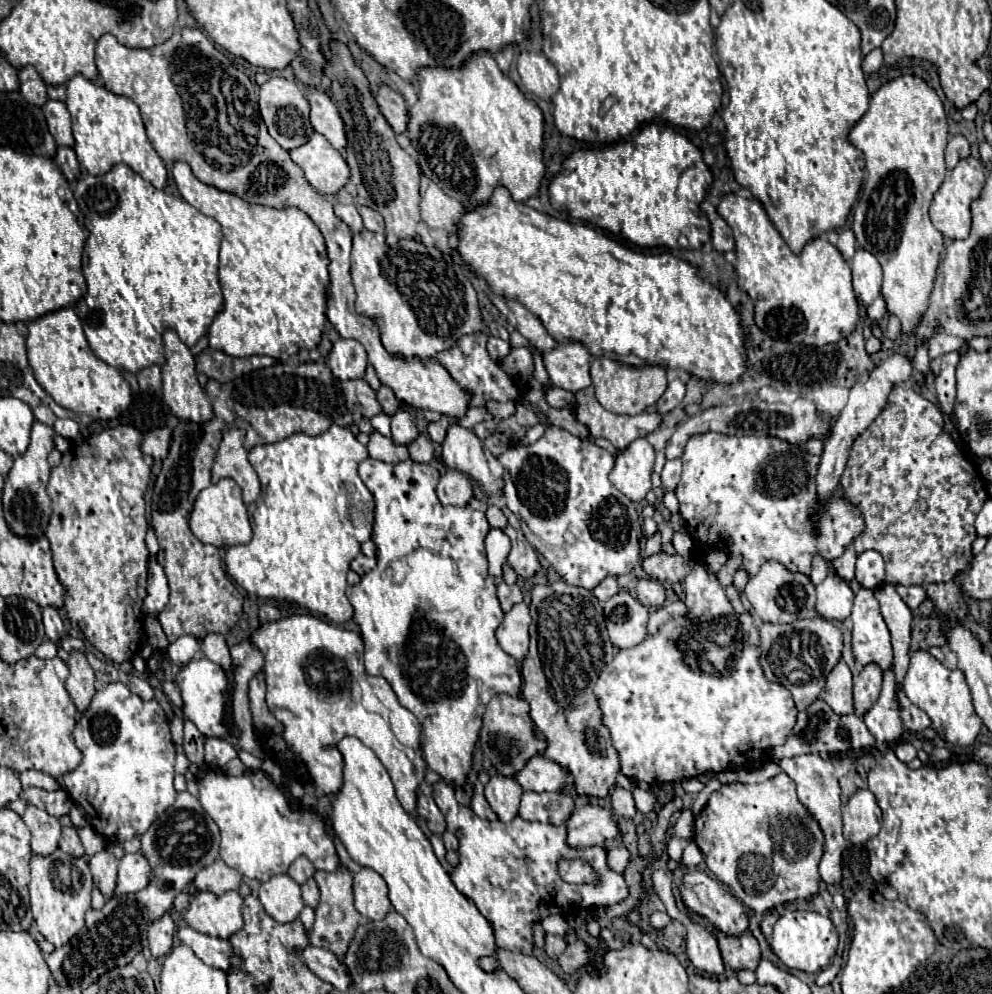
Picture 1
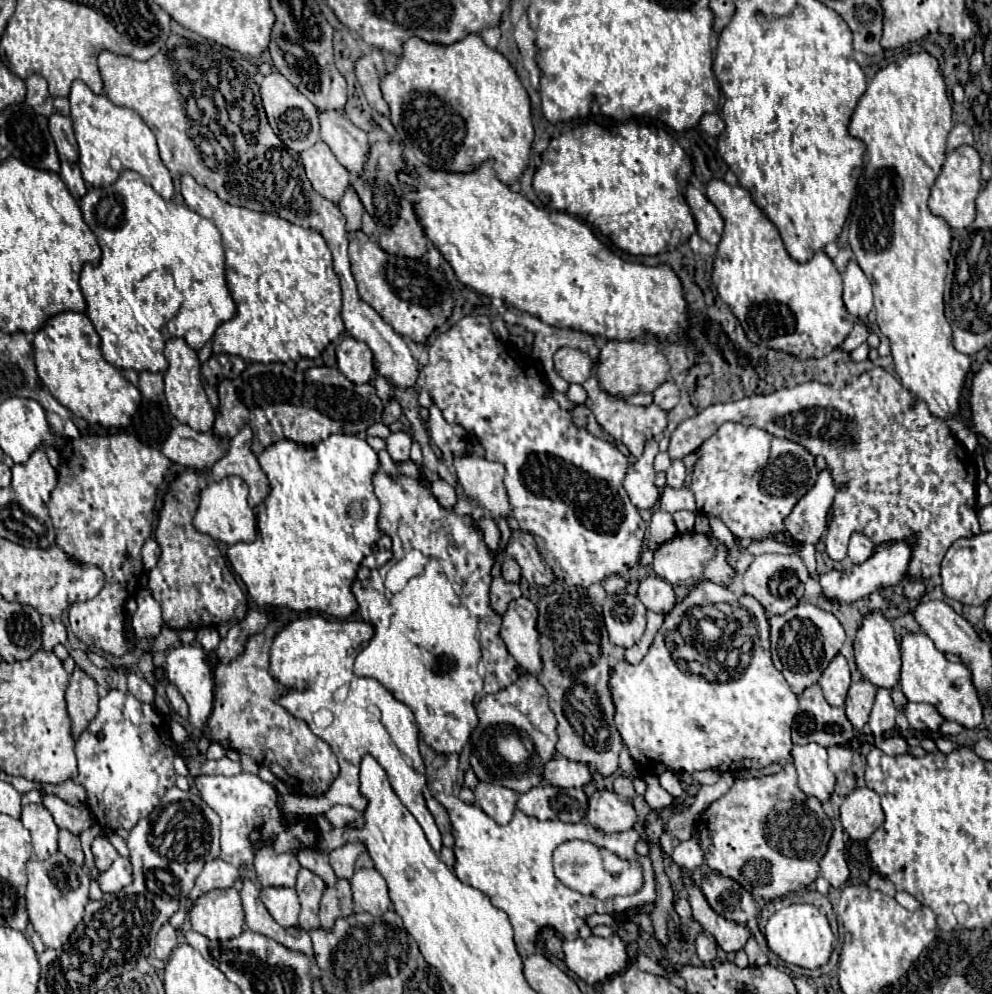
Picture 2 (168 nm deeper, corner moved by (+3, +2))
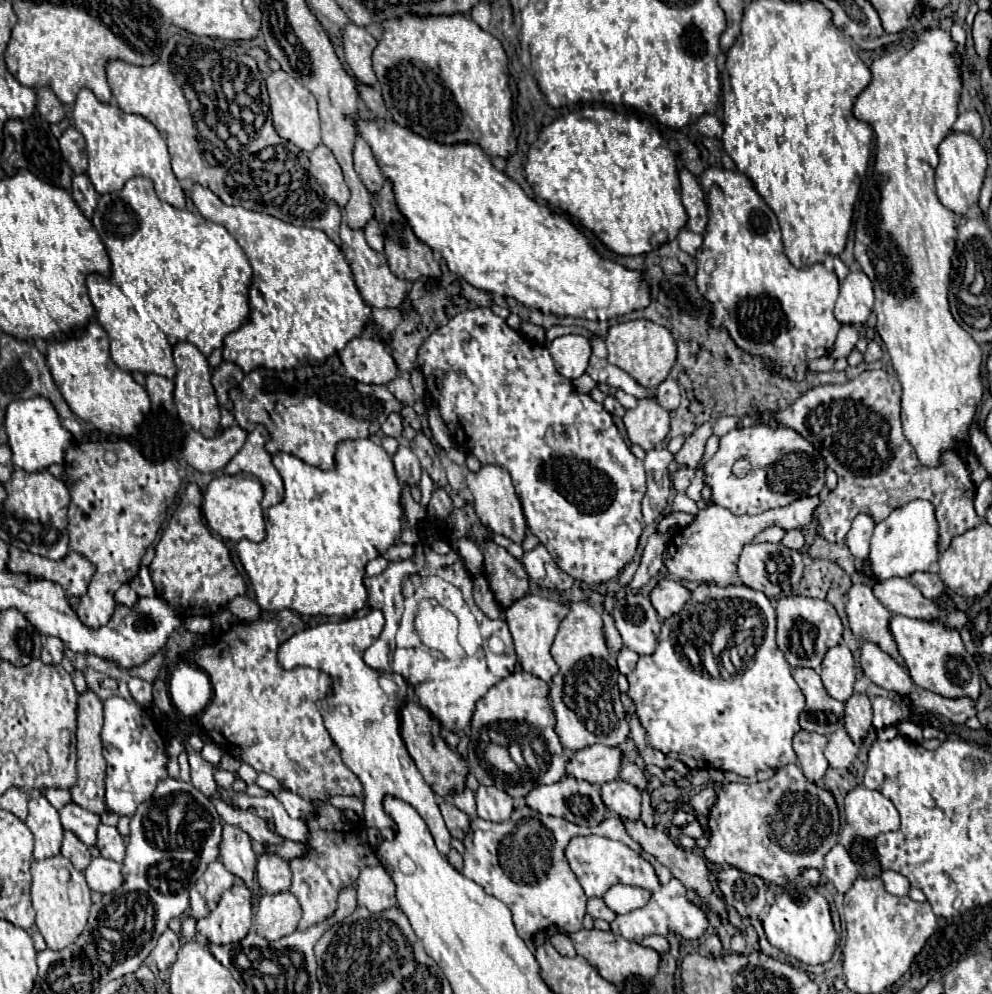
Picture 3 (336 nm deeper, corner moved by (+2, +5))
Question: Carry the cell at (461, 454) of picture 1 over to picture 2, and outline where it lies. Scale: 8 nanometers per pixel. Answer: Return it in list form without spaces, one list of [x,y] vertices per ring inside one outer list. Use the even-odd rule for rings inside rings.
[[[457,455],[453,459],[457,479],[463,485],[469,499],[473,499],[479,507],[491,511],[491,517],[507,517],[509,501],[503,487],[505,467],[501,463],[493,463],[489,459],[479,459],[477,455]]]

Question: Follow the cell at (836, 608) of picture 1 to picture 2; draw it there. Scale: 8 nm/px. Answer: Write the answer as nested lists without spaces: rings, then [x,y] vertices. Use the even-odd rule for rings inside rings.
[[[893,543],[893,545],[881,545],[881,547],[875,547],[875,553],[871,555],[871,559],[867,559],[863,565],[853,565],[849,569],[833,569],[825,575],[819,575],[816,571],[816,560],[813,558],[816,554],[815,546],[812,544],[803,544],[801,551],[798,552],[799,556],[803,559],[809,574],[813,577],[817,577],[821,589],[823,589],[823,595],[825,599],[829,601],[835,601],[839,605],[851,605],[855,603],[857,599],[865,597],[865,595],[871,595],[873,591],[879,591],[881,587],[891,587],[891,585],[897,585],[903,577],[905,577],[905,571],[907,571],[907,563],[909,563],[909,557],[911,557],[911,547],[905,545],[905,543]]]

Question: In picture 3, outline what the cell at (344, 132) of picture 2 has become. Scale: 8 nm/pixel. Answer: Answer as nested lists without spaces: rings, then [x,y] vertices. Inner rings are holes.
[[[358,138],[354,146],[354,170],[358,172],[360,180],[364,182],[370,194],[380,192],[384,184],[384,176],[380,172],[380,166],[374,160],[374,154],[370,152],[370,146],[362,138]]]

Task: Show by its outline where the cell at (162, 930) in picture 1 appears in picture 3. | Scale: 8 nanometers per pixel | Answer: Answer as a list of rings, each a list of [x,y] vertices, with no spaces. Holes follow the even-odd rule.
[[[166,930],[160,936],[156,948],[152,950],[152,956],[154,956],[154,962],[156,962],[158,970],[168,970],[176,962],[178,948],[180,948],[180,938],[172,930]]]

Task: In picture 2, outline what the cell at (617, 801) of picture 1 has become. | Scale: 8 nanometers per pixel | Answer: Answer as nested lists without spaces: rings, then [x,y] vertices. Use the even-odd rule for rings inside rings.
[[[617,777],[615,781],[613,781],[613,791],[621,797],[621,799],[627,799],[627,801],[631,801],[631,799],[635,799],[637,797],[637,793],[635,793],[635,789],[633,789],[633,785],[631,785],[631,777]]]

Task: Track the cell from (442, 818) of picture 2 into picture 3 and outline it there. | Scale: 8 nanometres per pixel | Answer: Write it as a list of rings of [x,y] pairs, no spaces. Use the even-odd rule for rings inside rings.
[[[442,804],[440,810],[442,810],[444,822],[446,822],[450,834],[452,834],[454,838],[458,838],[458,840],[464,840],[468,828],[470,828],[470,822],[472,822],[470,816],[464,814],[462,810],[458,810],[458,808],[452,806],[452,804]]]

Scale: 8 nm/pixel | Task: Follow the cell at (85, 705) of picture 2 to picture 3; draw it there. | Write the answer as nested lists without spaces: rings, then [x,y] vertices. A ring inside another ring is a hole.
[[[88,690],[86,694],[80,694],[78,698],[78,732],[76,732],[76,750],[78,750],[78,784],[70,790],[72,792],[72,800],[94,812],[94,814],[104,814],[106,812],[106,802],[104,802],[104,778],[106,778],[106,760],[102,756],[102,738],[100,738],[100,730],[102,730],[102,702],[100,698]]]

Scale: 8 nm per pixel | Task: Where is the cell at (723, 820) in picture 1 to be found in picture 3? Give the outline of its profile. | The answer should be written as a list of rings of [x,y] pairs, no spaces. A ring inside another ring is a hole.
[[[788,764],[776,770],[776,774],[764,782],[740,784],[730,782],[718,788],[718,802],[710,810],[708,816],[710,826],[710,844],[704,850],[704,856],[712,864],[730,864],[734,868],[742,868],[744,872],[762,876],[768,884],[788,884],[804,868],[822,868],[824,856],[838,844],[840,832],[840,816],[834,796],[828,790],[818,788],[796,764]]]

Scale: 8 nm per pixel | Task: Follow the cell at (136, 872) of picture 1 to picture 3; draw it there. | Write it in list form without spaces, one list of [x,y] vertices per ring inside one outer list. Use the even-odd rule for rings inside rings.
[[[94,858],[84,870],[88,888],[100,894],[108,894],[120,888],[122,884],[122,864],[108,858]]]

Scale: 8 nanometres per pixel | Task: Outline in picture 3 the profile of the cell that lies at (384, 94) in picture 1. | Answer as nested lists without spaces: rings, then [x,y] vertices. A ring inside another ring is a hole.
[[[348,22],[342,30],[344,40],[344,56],[348,66],[352,68],[354,76],[368,86],[376,86],[376,76],[372,70],[372,50],[376,48],[376,38],[362,26],[356,26],[354,22]]]

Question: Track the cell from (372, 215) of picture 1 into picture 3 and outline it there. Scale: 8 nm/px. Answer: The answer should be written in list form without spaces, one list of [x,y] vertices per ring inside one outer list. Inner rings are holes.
[[[372,220],[372,222],[364,228],[364,232],[366,232],[366,242],[368,242],[368,246],[370,246],[372,250],[376,250],[376,252],[384,252],[384,234],[382,234],[382,230],[378,228],[378,222]]]

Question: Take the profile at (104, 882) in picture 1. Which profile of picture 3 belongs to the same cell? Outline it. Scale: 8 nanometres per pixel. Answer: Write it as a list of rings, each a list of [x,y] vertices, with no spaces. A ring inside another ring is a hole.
[[[106,824],[98,826],[98,844],[96,844],[96,848],[100,850],[100,854],[104,858],[110,858],[110,860],[116,860],[116,862],[124,860],[126,846],[124,846],[124,838],[116,830],[116,826],[106,826]]]

